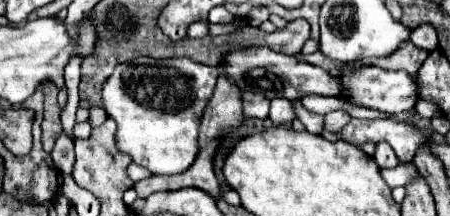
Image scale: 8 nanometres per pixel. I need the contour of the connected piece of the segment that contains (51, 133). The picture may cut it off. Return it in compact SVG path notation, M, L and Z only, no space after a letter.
M51 82L43 84L43 96L45 96L45 112L43 112L43 136L41 136L41 142L43 142L43 150L45 152L51 152L55 140L59 138L61 134L61 124L59 124L59 114L61 114L61 106L57 104L57 92L59 88Z

